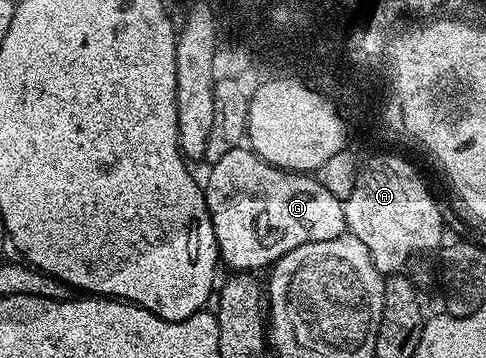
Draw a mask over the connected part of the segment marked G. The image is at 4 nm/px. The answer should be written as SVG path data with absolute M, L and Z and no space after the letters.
M250 147L221 155L205 180L207 210L219 248L219 259L231 271L260 271L305 243L337 239L347 232L343 202L325 191L314 176L276 169L260 161Z

